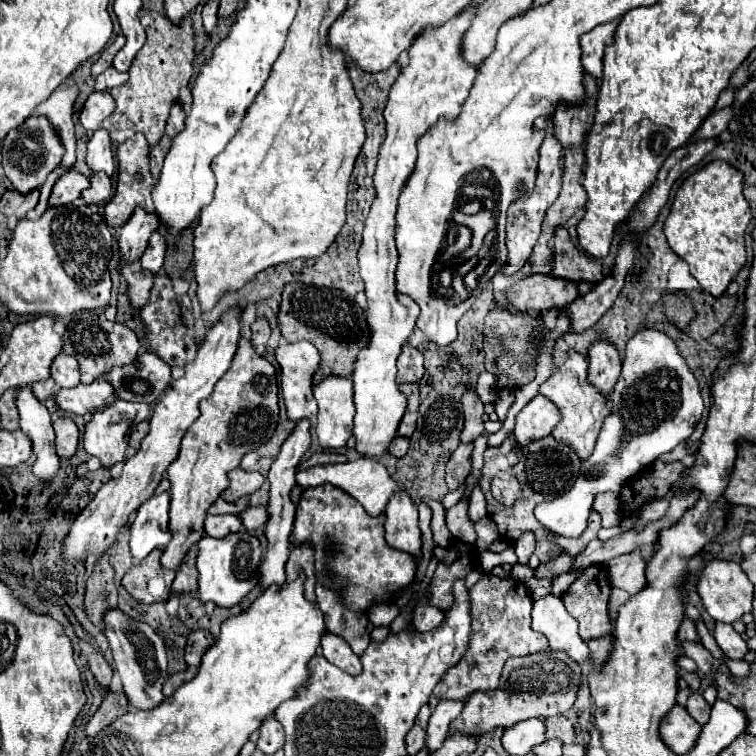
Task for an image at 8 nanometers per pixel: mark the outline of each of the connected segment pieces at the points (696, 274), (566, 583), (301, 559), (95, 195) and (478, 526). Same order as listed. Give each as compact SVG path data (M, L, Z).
M716 159L682 181L664 223L664 235L668 237L672 251L688 263L692 277L714 297L720 297L726 291L746 263L744 235L752 211L742 189L742 173L730 163Z
M582 567L580 569L576 569L576 571L570 571L570 573L562 573L562 575L558 575L556 579L554 579L554 583L552 583L552 593L556 593L556 595L562 595L580 575L582 575Z
M300 545L294 547L288 561L286 561L286 581L294 581L298 579L298 575L304 573L306 581L304 581L304 597L312 603L316 603L316 595L314 595L314 551L310 545Z
M98 171L98 173L92 173L90 177L90 187L82 191L82 199L92 205L92 203L104 203L108 201L112 195L112 181L106 173Z
M488 515L474 523L474 531L476 531L476 545L482 547L482 551L488 549L488 545L500 537L496 523Z

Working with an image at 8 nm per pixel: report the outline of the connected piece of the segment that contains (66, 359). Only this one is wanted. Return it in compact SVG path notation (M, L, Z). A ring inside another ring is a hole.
M60 353L52 367L50 367L50 375L54 377L54 381L60 387L76 387L80 383L80 375L78 375L78 361L72 355Z

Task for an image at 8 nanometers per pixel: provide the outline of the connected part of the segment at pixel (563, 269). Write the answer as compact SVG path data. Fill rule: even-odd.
M564 227L554 229L554 253L552 253L552 275L568 281L592 281L602 279L602 265L598 259L588 257L572 245L570 235Z

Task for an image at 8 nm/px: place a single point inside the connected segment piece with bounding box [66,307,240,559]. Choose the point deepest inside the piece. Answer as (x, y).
(98, 526)

